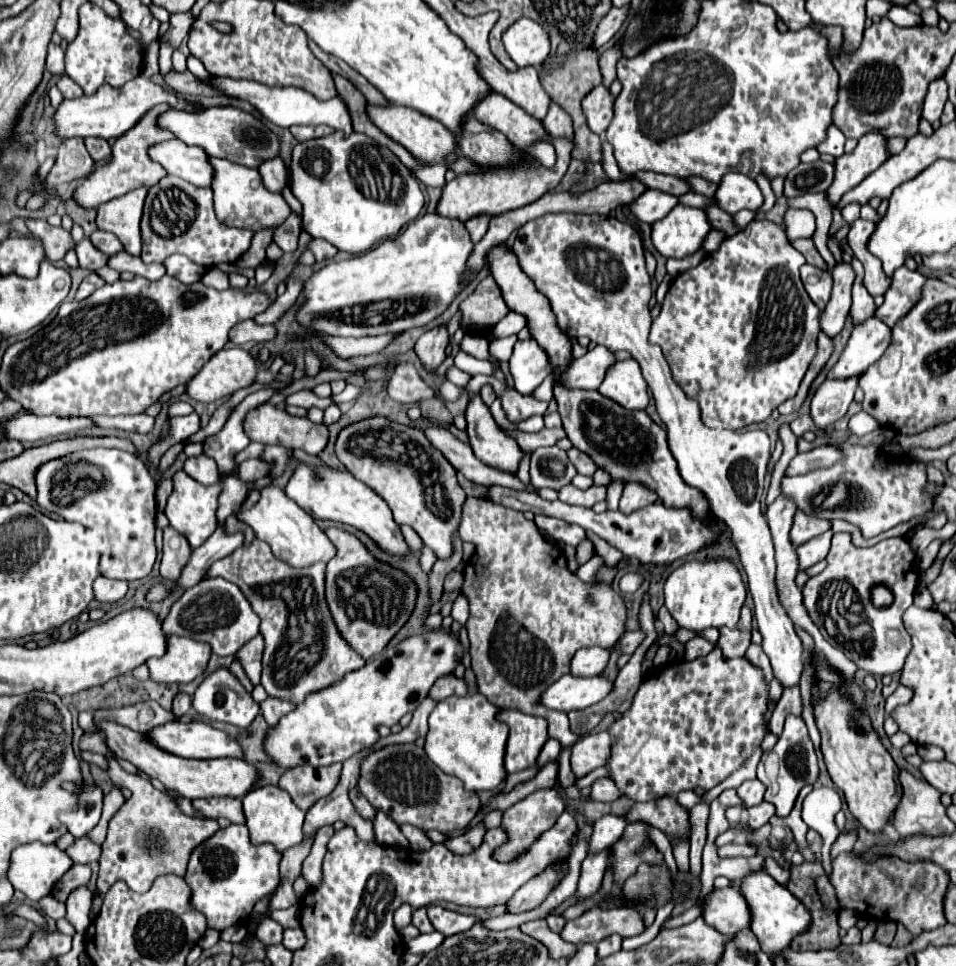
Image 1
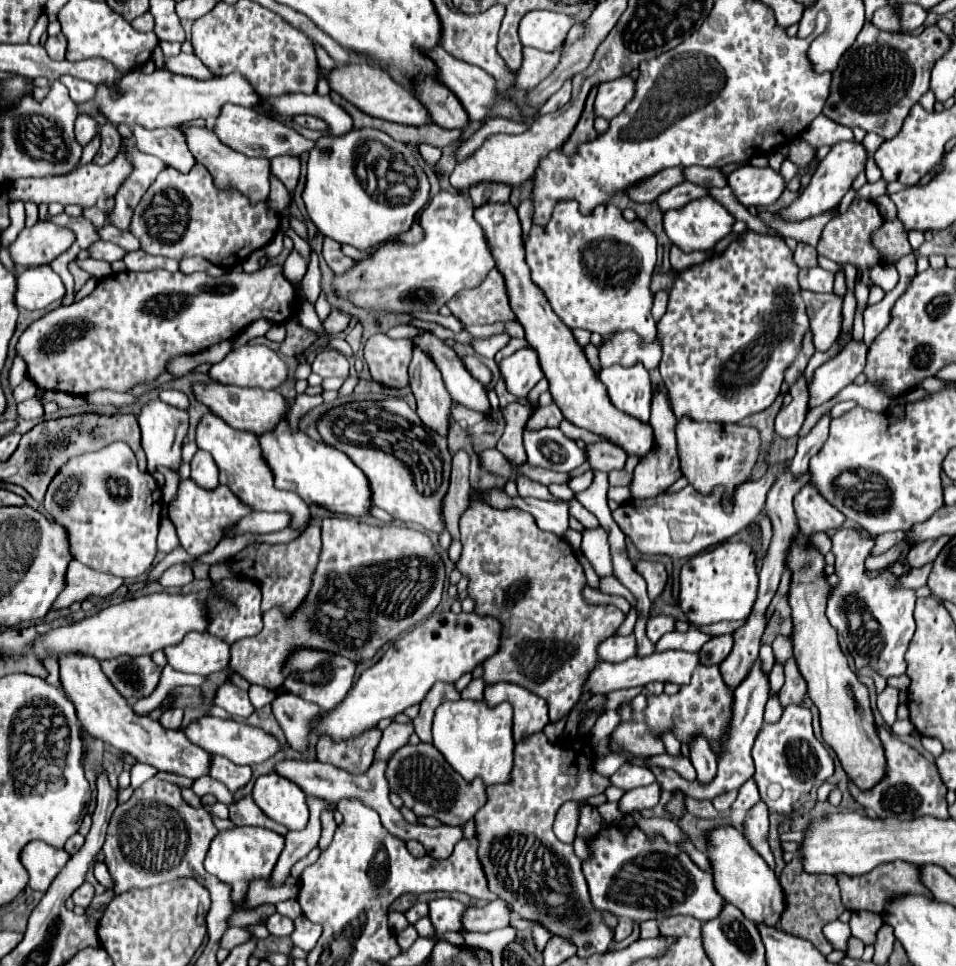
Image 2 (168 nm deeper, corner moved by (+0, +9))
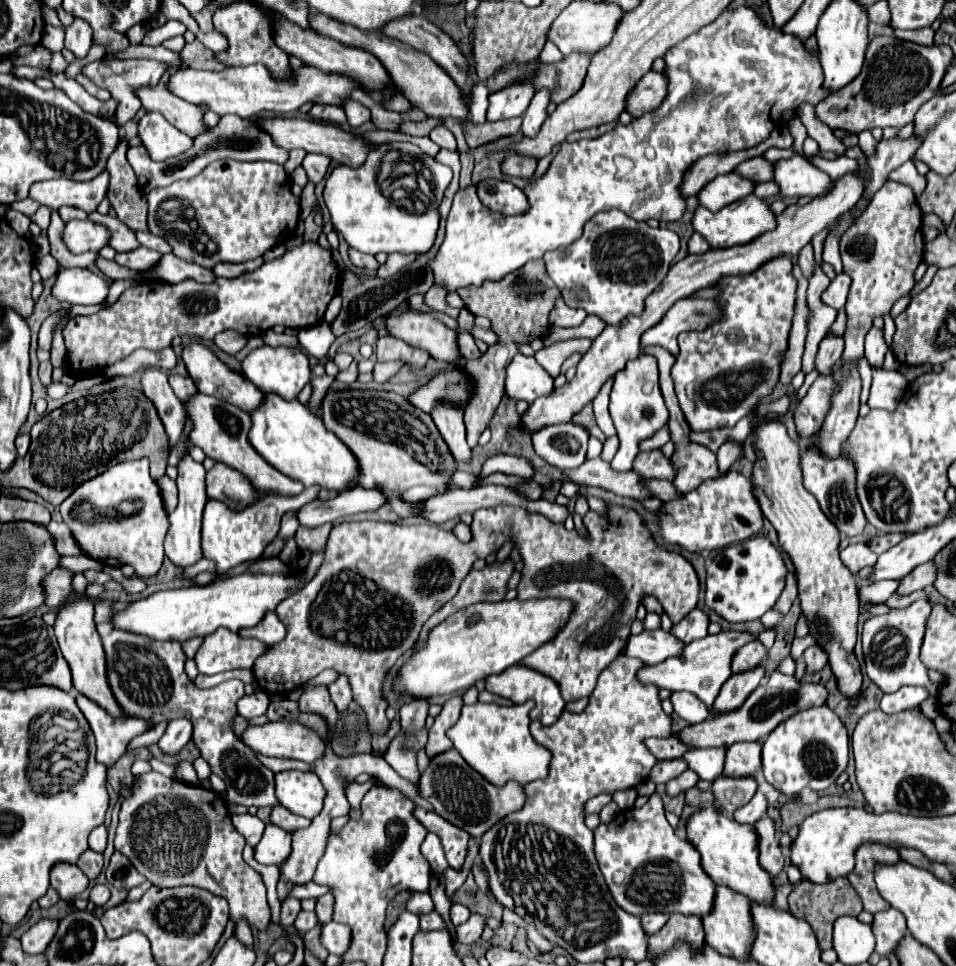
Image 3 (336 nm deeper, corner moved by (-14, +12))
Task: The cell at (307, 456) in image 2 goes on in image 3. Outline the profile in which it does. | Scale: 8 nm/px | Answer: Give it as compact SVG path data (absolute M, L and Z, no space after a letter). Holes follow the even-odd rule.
M264 394L264 400L260 404L260 408L250 412L252 418L252 428L248 432L248 440L252 444L252 448L266 460L270 462L276 470L280 470L282 474L300 480L306 488L318 484L322 488L328 490L344 490L350 482L356 482L356 472L358 472L358 464L356 458L352 456L352 452L348 452L348 448L344 446L344 442L340 442L332 432L328 432L322 424L322 420L318 416L314 416L304 404L300 404L298 400L284 400L278 394Z

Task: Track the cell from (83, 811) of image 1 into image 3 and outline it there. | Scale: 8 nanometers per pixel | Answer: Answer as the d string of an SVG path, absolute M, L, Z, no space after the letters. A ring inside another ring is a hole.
M100 826L100 828L94 828L92 834L90 834L90 848L94 852L104 852L106 848L106 826Z

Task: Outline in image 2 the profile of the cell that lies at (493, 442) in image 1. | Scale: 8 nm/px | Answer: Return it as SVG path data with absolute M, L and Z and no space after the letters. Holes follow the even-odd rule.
M432 333L416 337L414 343L424 351L430 351L430 357L434 359L434 363L438 363L438 369L444 377L446 389L456 403L472 411L480 411L482 415L488 415L492 411L486 397L486 387L466 371L464 363L458 359L452 347L444 345L444 341L434 337Z

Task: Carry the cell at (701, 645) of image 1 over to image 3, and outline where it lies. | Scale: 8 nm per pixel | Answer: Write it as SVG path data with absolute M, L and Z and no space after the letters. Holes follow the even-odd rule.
M756 640L756 644L746 644L744 648L740 648L740 652L736 652L736 660L732 660L732 672L748 672L766 662L766 658L768 650L760 644L760 640Z

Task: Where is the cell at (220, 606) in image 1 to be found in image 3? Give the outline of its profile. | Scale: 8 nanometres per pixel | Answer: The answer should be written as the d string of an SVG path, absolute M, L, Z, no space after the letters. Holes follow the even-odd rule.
M270 612L256 628L244 628L238 634L244 638L256 638L256 640L272 646L286 638L286 626L280 622L280 618L274 612Z

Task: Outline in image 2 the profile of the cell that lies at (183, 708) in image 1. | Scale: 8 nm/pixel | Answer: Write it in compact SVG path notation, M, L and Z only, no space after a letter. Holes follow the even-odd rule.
M172 707L172 709L166 709L160 717L160 723L164 727L170 727L170 729L180 729L182 725L182 717L184 717L184 711L178 709L178 707Z

